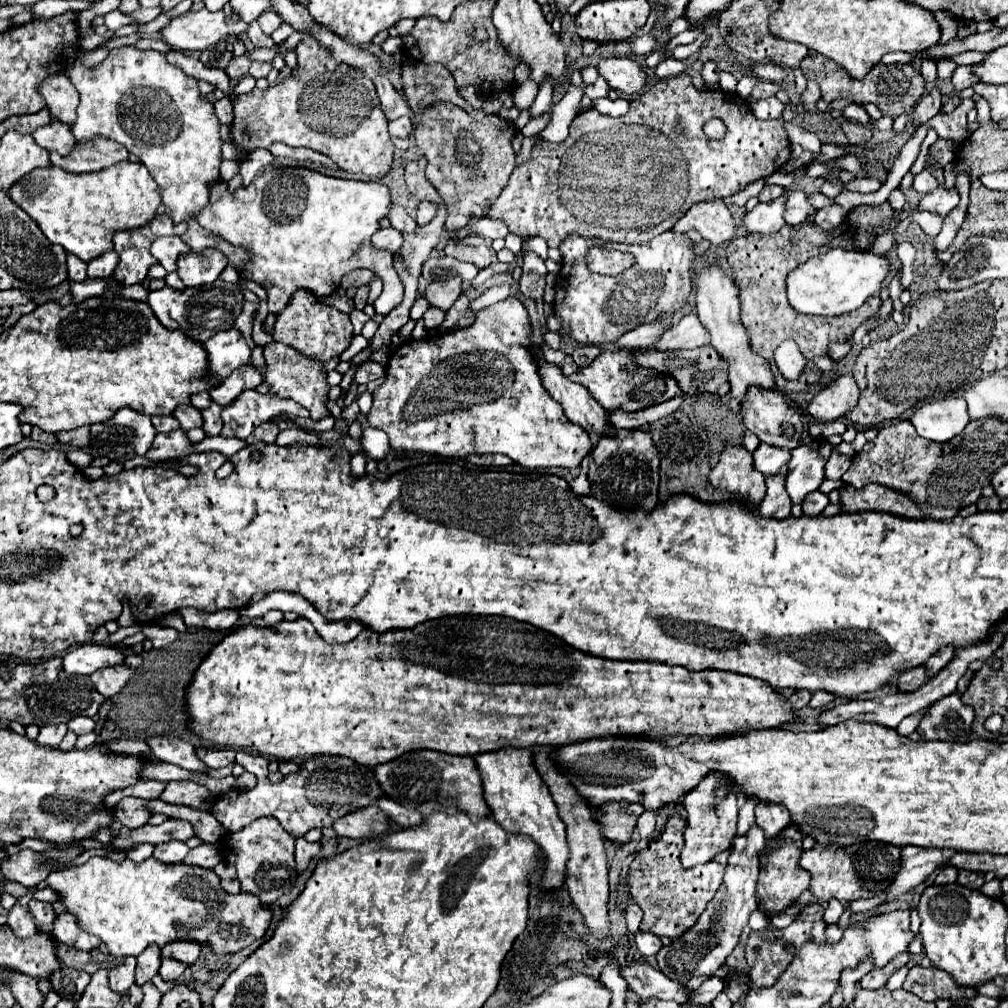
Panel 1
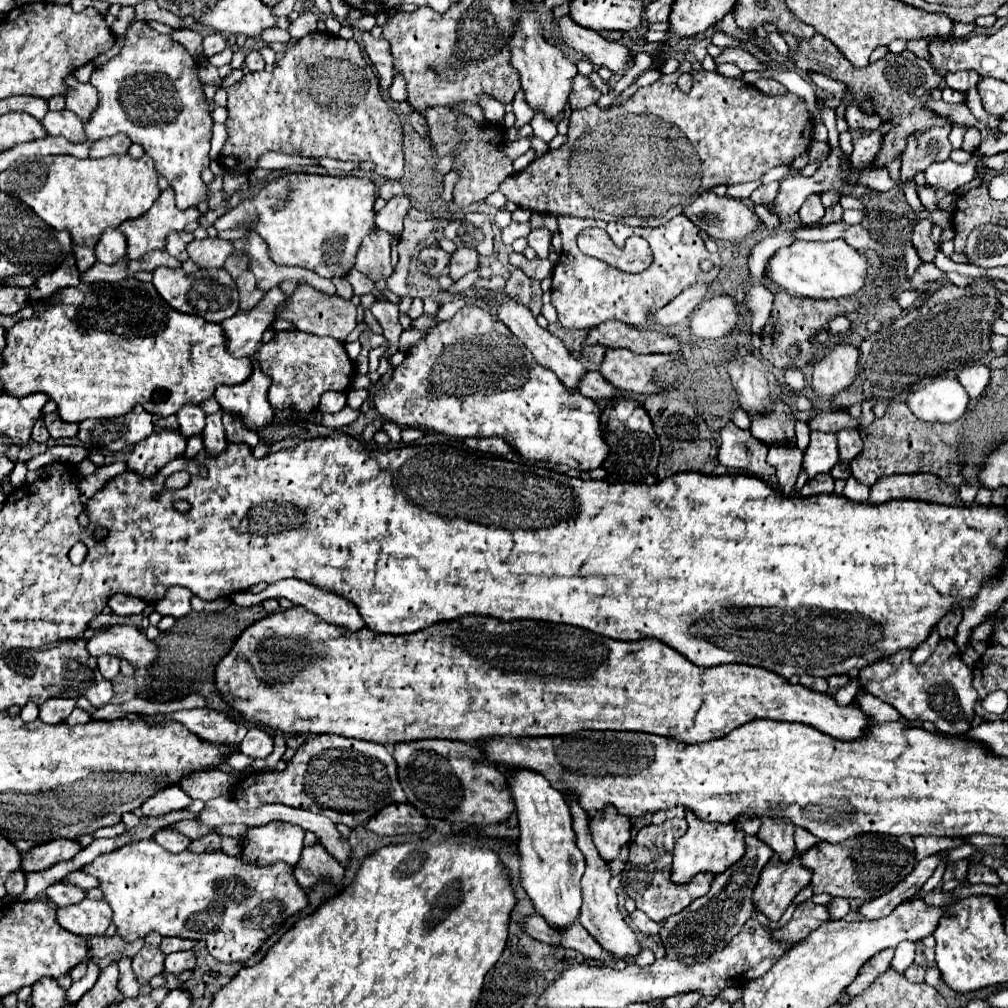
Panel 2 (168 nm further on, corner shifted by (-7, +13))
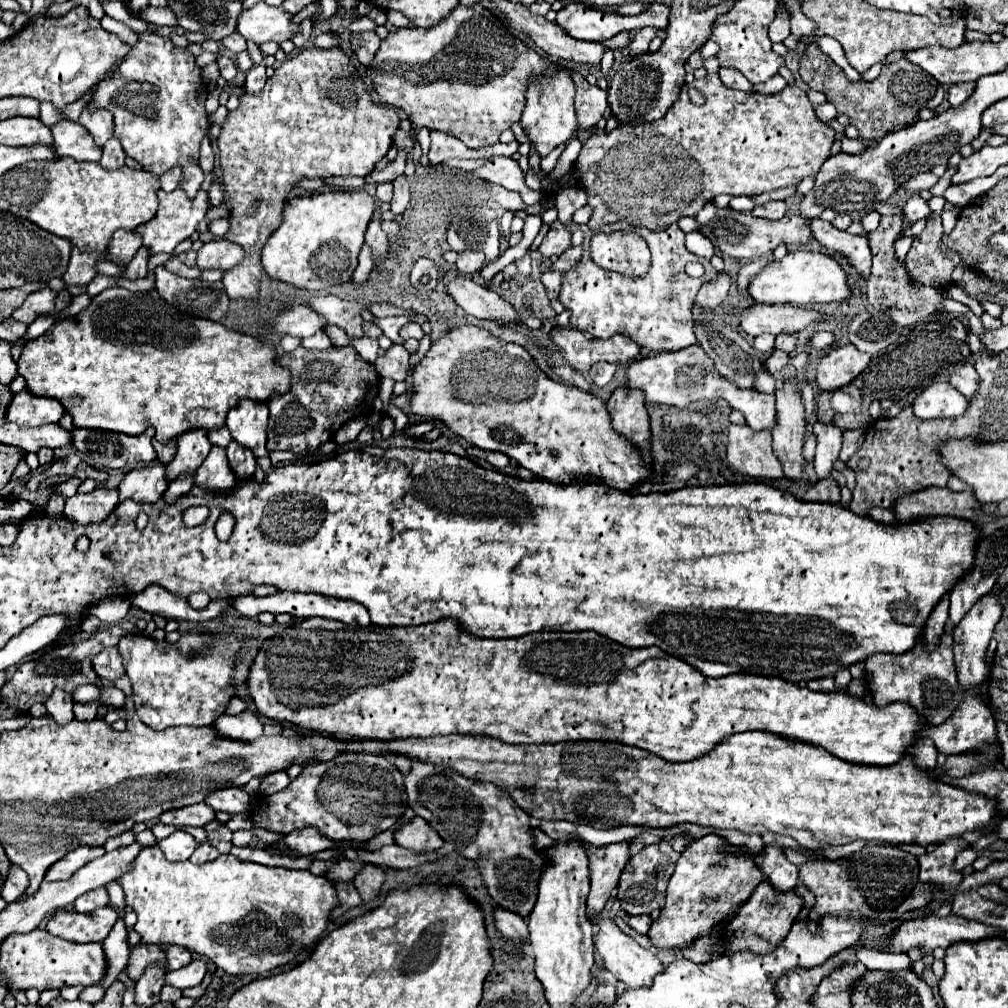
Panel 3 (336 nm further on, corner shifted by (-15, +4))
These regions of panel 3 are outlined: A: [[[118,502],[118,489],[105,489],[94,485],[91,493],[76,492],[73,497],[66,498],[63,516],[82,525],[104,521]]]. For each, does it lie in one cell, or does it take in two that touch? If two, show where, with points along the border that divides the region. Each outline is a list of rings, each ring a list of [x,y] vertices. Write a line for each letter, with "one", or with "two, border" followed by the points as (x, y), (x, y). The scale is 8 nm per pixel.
A: one

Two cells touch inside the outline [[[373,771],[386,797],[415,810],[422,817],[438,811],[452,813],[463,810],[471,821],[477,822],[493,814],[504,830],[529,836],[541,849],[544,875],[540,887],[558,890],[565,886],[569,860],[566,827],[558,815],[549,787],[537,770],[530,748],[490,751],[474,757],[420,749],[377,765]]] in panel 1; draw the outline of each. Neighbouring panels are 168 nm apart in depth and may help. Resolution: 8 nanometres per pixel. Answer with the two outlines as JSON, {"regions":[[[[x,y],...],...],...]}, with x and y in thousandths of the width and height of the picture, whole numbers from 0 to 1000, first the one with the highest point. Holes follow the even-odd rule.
{"regions":[[[[508,742],[486,745],[470,750],[470,754],[477,770],[481,796],[487,803],[491,814],[502,824],[525,829],[537,842],[540,868],[536,880],[554,883],[561,879],[562,857],[564,853],[562,820],[554,809],[545,781],[533,764],[528,744]]],[[[417,743],[402,746],[394,753],[374,759],[370,765],[383,791],[397,800],[412,804],[419,811],[435,805],[448,807],[459,804],[467,814],[473,815],[487,808],[481,796],[479,778],[470,751]]]]}

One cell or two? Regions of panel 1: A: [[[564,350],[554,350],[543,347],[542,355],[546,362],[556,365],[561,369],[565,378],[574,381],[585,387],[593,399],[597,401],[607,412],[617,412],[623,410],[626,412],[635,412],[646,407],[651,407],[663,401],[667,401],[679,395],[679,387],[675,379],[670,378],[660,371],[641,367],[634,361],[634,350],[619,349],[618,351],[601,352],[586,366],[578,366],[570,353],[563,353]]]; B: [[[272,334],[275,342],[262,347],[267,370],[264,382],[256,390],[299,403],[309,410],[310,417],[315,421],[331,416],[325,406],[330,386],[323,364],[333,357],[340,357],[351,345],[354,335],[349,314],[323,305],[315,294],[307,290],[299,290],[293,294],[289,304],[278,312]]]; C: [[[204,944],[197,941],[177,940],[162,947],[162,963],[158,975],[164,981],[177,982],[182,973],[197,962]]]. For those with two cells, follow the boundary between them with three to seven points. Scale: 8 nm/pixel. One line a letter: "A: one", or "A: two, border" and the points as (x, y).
A: one
B: two, border (275, 342), (279, 340), (323, 363)
C: two, border (162, 958), (175, 958), (188, 965)

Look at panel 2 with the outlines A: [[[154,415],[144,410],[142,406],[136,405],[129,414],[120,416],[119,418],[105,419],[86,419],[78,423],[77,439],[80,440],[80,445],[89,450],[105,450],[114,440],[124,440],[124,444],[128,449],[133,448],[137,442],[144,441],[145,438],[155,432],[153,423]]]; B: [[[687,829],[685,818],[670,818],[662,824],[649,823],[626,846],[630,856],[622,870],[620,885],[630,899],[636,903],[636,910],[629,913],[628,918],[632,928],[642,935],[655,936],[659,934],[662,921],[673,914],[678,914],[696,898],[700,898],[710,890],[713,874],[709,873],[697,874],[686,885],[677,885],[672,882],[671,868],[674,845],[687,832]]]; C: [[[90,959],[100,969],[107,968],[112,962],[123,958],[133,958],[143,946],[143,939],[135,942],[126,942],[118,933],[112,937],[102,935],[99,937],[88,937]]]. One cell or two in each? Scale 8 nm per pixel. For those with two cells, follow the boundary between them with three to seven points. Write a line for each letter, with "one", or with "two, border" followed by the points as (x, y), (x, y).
A: one
B: two, border (636, 909), (643, 910), (652, 919), (660, 923)
C: one

